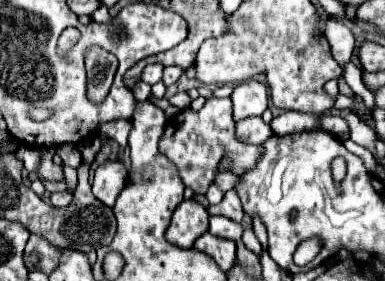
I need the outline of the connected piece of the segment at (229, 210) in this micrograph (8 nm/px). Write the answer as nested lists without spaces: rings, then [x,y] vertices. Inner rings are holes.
[[[226,191],[224,199],[218,203],[218,205],[210,205],[208,207],[208,213],[210,215],[224,215],[228,219],[234,219],[234,221],[242,221],[244,217],[244,211],[242,211],[242,201],[238,197],[236,191]]]

